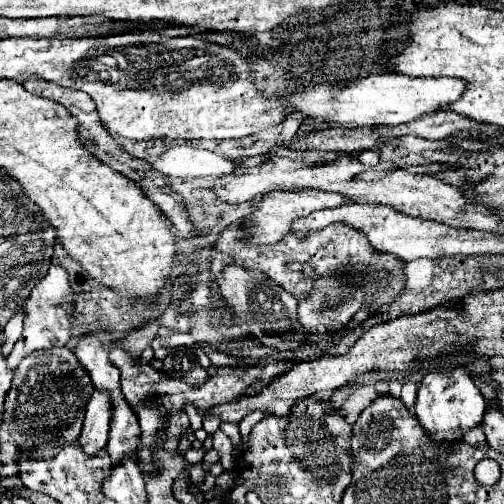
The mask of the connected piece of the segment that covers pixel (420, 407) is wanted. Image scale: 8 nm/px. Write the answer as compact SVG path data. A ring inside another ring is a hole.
M457 366L453 370L423 376L415 400L415 416L435 442L457 442L469 428L481 424L485 406L487 402L467 370L463 366Z

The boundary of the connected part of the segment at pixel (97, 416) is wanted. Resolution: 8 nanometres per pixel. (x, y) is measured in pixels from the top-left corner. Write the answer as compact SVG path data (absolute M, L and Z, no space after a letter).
M95 390L89 398L83 430L79 436L79 442L85 454L95 454L97 450L105 448L111 416L113 416L111 396L105 390Z

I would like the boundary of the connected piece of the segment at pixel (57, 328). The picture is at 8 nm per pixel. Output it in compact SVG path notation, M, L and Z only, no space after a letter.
M53 258L51 264L49 264L47 274L33 288L31 296L25 302L25 326L23 326L21 338L15 342L13 352L7 358L9 368L15 370L17 364L21 362L21 358L25 354L33 352L33 350L53 348L53 346L65 346L69 342L71 330L73 330L73 310L75 310L75 304L73 304L73 290L71 290L71 284L69 284L69 274Z

